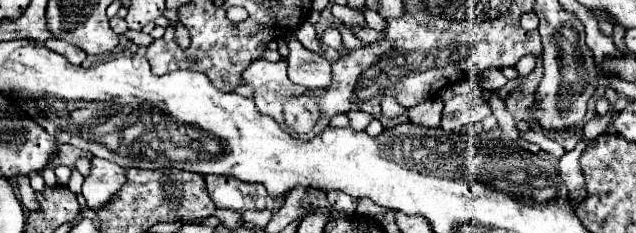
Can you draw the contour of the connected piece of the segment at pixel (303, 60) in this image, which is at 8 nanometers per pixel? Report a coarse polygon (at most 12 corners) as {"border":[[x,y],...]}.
{"border":[[287,34],[289,78],[303,88],[331,88],[331,62]]}

